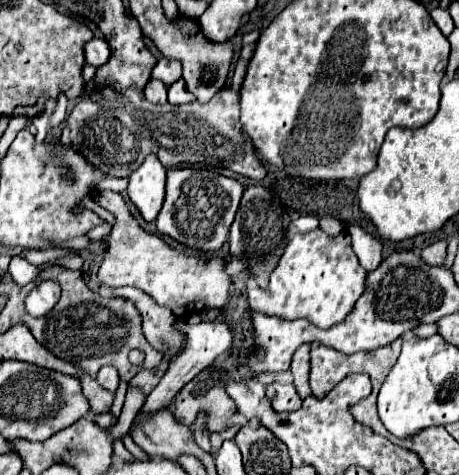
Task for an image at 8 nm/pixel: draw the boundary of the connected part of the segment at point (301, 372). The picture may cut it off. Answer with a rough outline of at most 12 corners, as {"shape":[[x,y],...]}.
{"shape":[[308,343],[296,350],[290,372],[302,399],[312,394]]}

